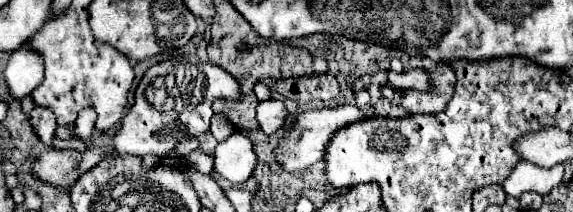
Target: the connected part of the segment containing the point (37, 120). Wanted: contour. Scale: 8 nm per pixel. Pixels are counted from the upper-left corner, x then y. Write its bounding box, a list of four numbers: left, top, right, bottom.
[30,105,58,145]

